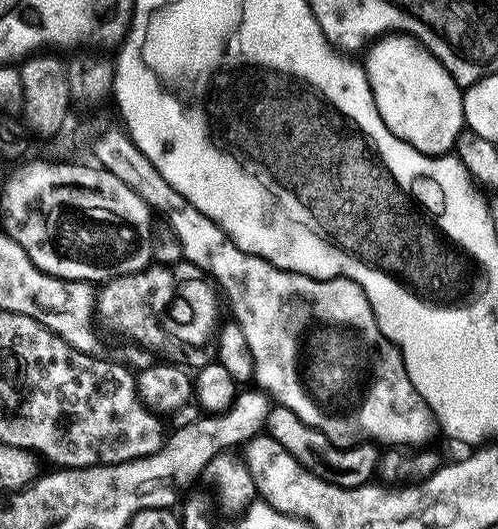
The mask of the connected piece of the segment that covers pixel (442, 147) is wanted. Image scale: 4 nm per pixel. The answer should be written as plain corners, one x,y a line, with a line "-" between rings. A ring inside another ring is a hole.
394,32
380,37
366,54
369,88
373,92
377,112
381,120
385,120
385,128
422,154
438,156
452,153
459,135
464,133
465,123
463,90
450,72
414,38

